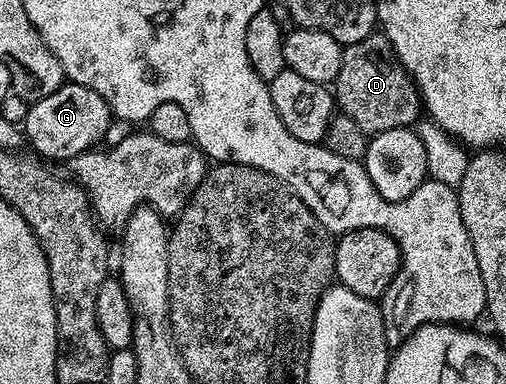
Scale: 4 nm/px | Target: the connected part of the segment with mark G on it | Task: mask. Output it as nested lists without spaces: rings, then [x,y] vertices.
[[[66,81],[60,89],[56,89],[56,93],[29,104],[24,120],[24,139],[39,151],[37,154],[43,160],[69,161],[101,144],[98,142],[105,137],[110,123],[112,124],[110,106],[106,104],[104,97],[100,97],[100,93],[79,83]]]

